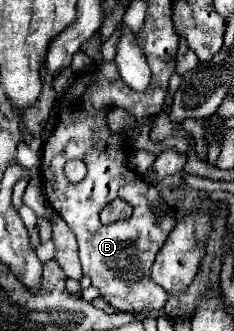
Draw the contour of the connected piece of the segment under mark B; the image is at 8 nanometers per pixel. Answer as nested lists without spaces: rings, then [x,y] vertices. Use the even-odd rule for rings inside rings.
[[[114,62],[98,64],[90,74],[78,76],[70,90],[62,98],[60,124],[52,136],[44,142],[42,152],[42,176],[46,186],[48,204],[64,218],[68,228],[78,240],[78,252],[84,274],[92,278],[92,286],[98,286],[102,296],[120,312],[150,314],[164,308],[168,294],[162,286],[150,280],[150,266],[166,242],[176,218],[170,214],[160,226],[154,224],[154,214],[148,208],[150,200],[158,200],[158,190],[146,184],[138,172],[130,170],[126,164],[124,150],[120,146],[122,138],[112,134],[106,124],[106,114],[114,106],[126,108],[136,120],[152,118],[162,112],[166,90],[158,84],[150,84],[146,92],[134,92],[126,88],[114,68]],[[72,158],[82,158],[88,166],[88,174],[82,182],[72,184],[64,176],[64,164]],[[122,198],[134,206],[130,220],[120,220],[104,226],[100,222],[100,212],[106,202]]]

